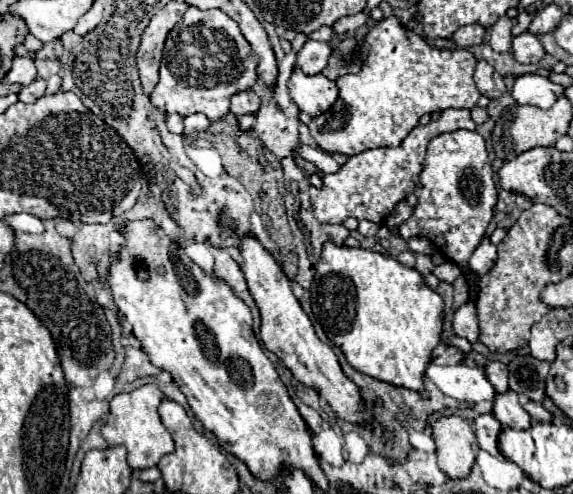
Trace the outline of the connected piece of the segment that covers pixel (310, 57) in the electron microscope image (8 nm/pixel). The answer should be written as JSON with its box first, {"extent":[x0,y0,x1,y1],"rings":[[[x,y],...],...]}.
{"extent":[296,39,330,75],"rings":[[[308,39],[304,43],[304,47],[298,51],[296,55],[296,67],[306,73],[306,75],[318,75],[322,73],[322,69],[328,63],[330,57],[330,45],[322,43],[322,41],[312,41]]]}

